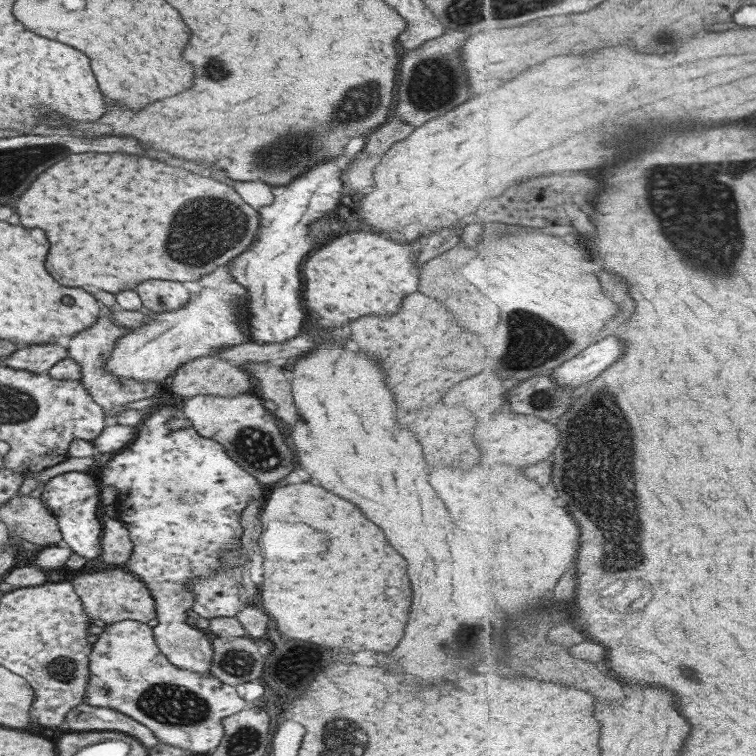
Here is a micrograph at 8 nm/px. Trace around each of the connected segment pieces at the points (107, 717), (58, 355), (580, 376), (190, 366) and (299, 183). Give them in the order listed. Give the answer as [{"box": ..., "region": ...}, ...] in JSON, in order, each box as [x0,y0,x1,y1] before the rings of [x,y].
[{"box":[64,704,159,748],"region":[[[79,704],[66,712],[64,721],[69,730],[115,730],[136,738],[147,748],[159,744],[146,726],[110,708]]]},{"box":[1,343,67,374],"region":[[[56,343],[26,345],[14,350],[1,364],[37,374],[47,372],[55,363],[63,360],[67,353],[66,347]]]},{"box":[551,336,623,389],"region":[[[611,336],[587,347],[575,358],[558,366],[551,377],[556,384],[575,389],[595,380],[603,370],[617,362],[623,354],[623,344],[619,338]]]},{"box":[167,356,251,396],"region":[[[215,356],[199,357],[184,362],[167,381],[176,396],[235,396],[251,393],[249,374],[239,366]]]},{"box":[229,157,343,345],"region":[[[337,157],[318,163],[286,185],[271,186],[272,204],[257,209],[261,230],[255,244],[237,255],[229,267],[231,281],[241,284],[246,290],[246,297],[241,302],[245,329],[250,342],[258,345],[281,344],[293,339],[301,330],[303,302],[299,264],[312,246],[325,242],[325,236],[337,234],[343,226],[334,216],[334,209],[343,202],[340,194],[342,172],[337,166]]]}]

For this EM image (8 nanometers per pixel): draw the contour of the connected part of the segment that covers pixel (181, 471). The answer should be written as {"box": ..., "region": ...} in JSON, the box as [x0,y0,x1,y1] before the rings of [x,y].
{"box":[94,403,263,675],"region":[[[155,403],[142,412],[145,417],[135,426],[134,439],[123,452],[115,454],[99,466],[94,475],[100,487],[113,486],[117,490],[116,499],[112,503],[114,514],[121,526],[127,529],[132,542],[132,553],[121,567],[138,578],[153,599],[157,618],[157,624],[152,628],[155,646],[169,662],[173,660],[171,664],[211,675],[208,666],[213,654],[213,636],[187,625],[187,610],[192,608],[194,594],[188,591],[185,584],[190,584],[196,578],[211,576],[216,570],[220,570],[220,556],[224,550],[240,550],[238,540],[243,532],[239,525],[240,514],[251,500],[261,498],[263,486],[235,464],[221,444],[199,436],[190,422],[183,428],[171,430],[166,425],[167,421],[181,417],[180,410],[175,410],[172,405]]]}

